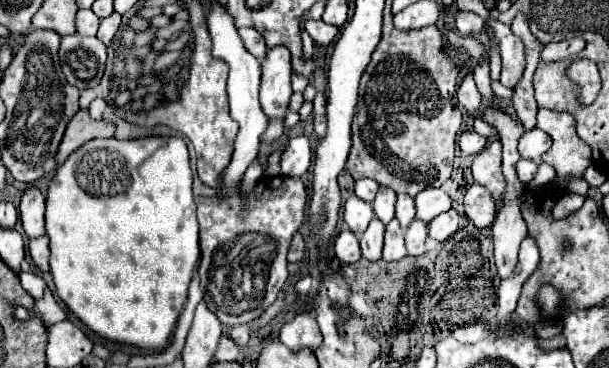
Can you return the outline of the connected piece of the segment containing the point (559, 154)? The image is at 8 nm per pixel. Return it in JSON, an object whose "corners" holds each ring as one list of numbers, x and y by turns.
{"corners":[[539,108,537,128,547,132,553,140,549,152,543,154,545,164,551,164,559,178,573,174,573,164,575,176,583,176,583,170,592,164,592,151,575,134,575,116,569,112,553,112]]}

